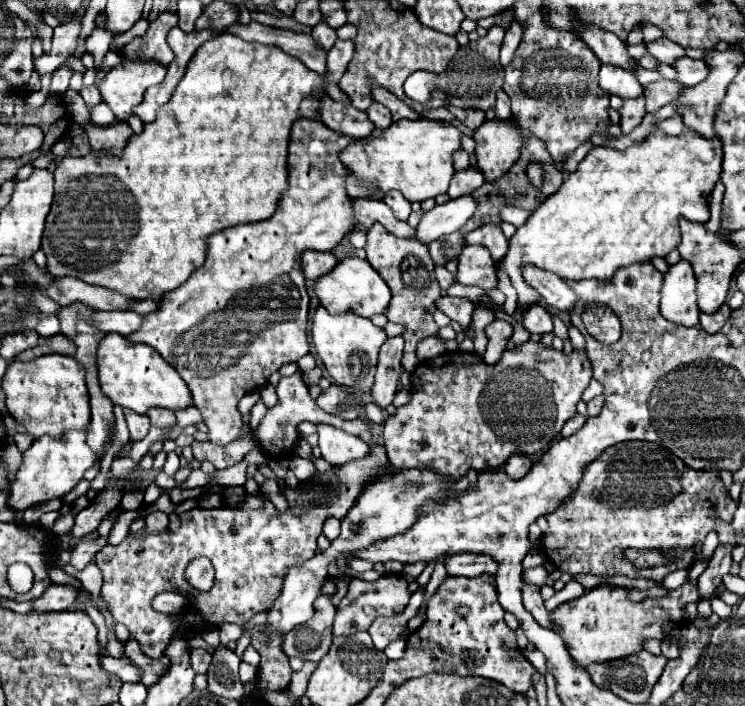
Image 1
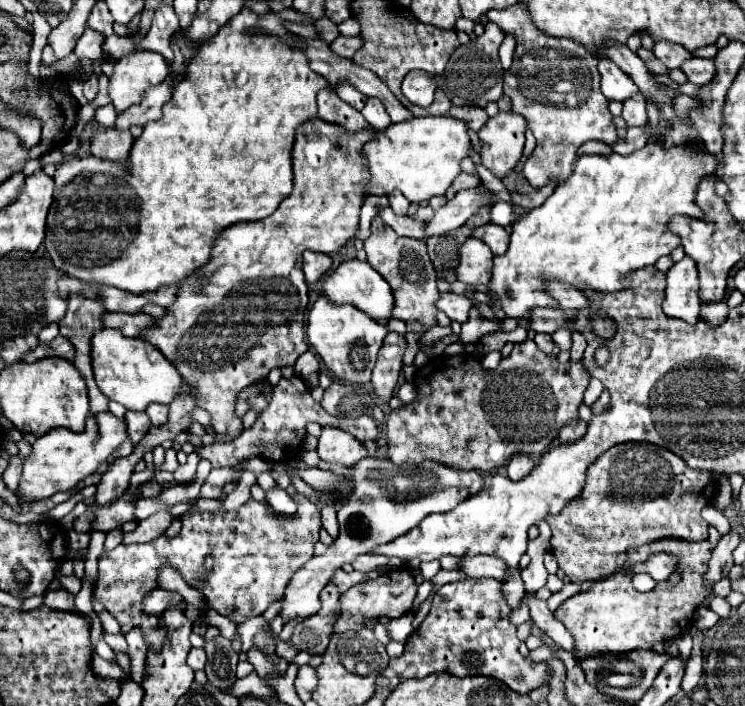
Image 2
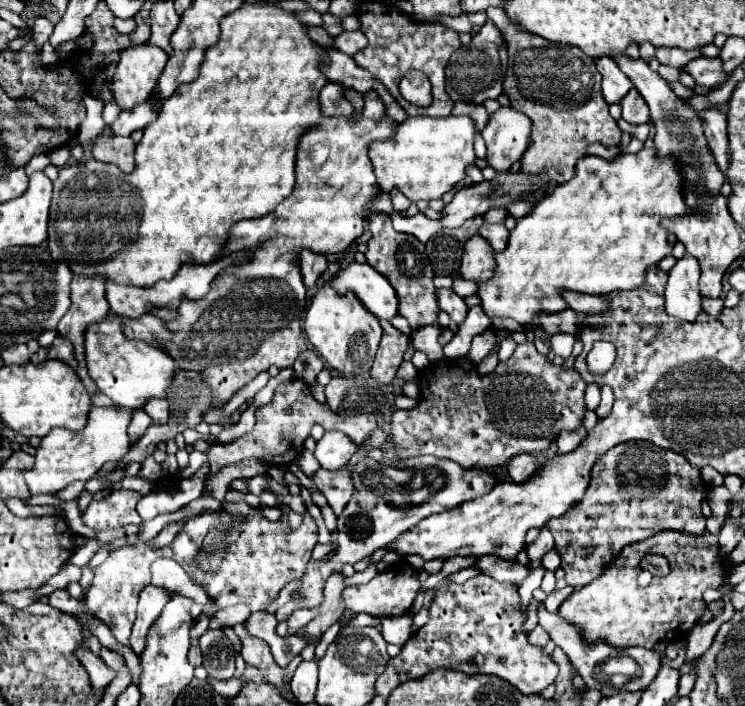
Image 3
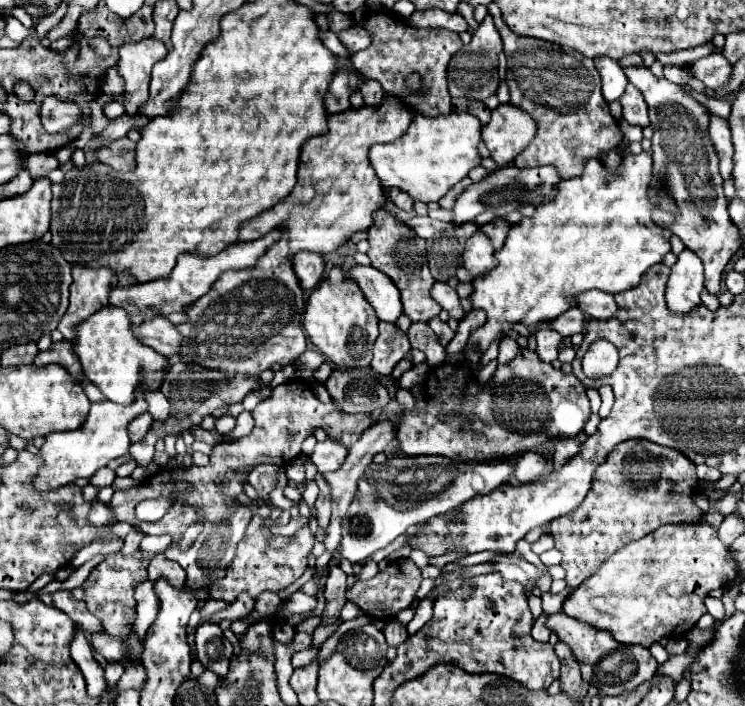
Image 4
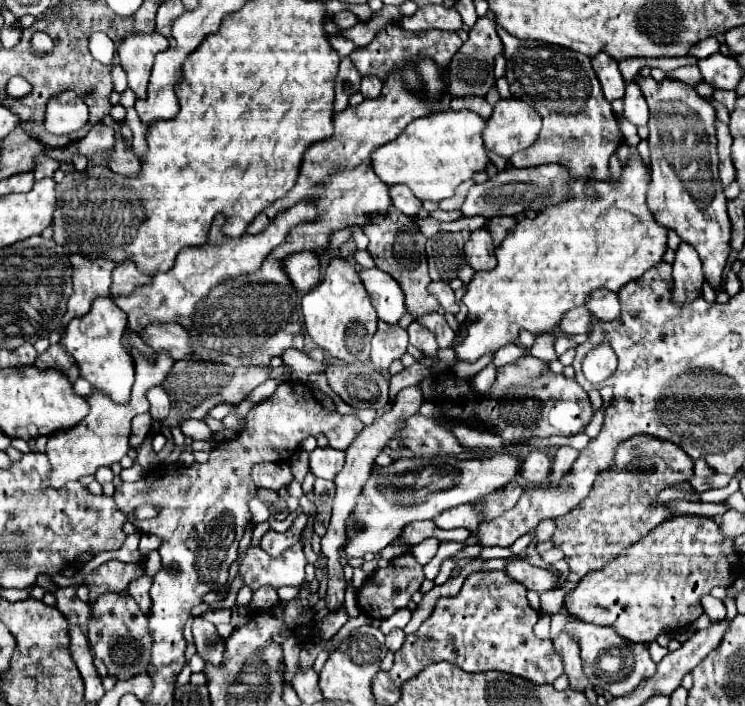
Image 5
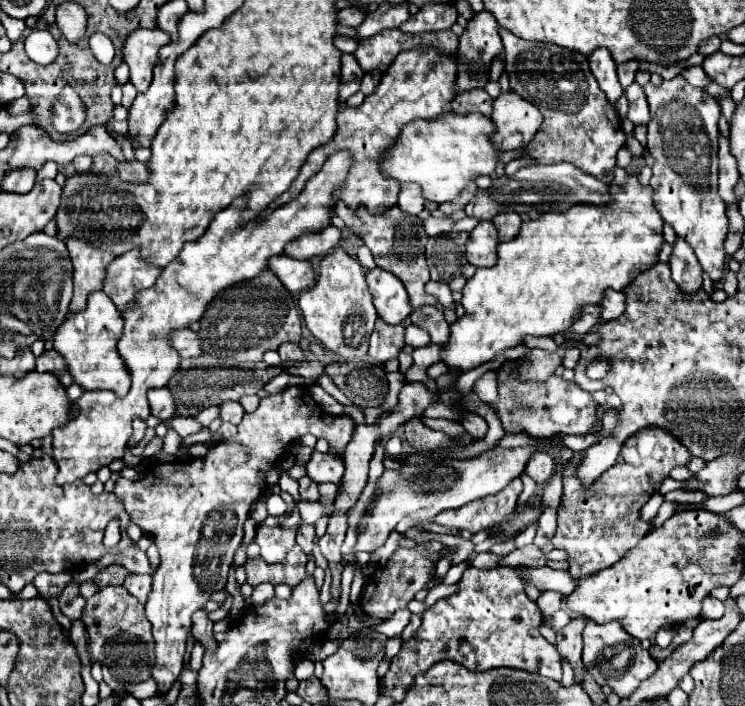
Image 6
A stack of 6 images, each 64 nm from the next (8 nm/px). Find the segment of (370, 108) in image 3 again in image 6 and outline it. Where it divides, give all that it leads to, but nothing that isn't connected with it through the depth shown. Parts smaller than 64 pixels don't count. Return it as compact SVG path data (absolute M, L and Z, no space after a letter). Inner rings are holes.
M368 72L368 74L364 74L364 78L362 78L362 92L368 96L368 94L372 94L374 92L374 86L380 82L380 78L382 78L382 74L380 72Z

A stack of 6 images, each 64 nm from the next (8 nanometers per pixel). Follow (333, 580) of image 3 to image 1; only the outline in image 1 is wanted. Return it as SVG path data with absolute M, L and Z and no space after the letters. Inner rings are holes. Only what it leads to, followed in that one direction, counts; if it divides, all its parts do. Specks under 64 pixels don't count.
M320 594L316 598L314 606L316 606L314 618L310 618L306 624L296 626L292 632L286 634L286 640L284 640L284 646L282 646L286 656L300 656L304 660L314 660L314 662L320 662L322 656L326 656L326 652L332 644L332 622L334 622L334 616L336 616L336 606L332 604L332 596L324 596L324 594Z

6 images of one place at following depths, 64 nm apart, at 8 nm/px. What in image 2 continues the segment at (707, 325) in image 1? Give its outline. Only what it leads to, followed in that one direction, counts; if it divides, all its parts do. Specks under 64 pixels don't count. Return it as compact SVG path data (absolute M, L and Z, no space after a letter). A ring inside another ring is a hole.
M724 302L720 304L702 304L702 312L700 312L702 320L706 320L710 326L718 326L726 320L728 316L728 306Z

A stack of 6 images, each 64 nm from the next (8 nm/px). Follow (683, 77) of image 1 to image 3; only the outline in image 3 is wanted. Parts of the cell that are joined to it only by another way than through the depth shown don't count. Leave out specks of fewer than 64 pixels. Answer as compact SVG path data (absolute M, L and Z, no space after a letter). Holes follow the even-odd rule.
M700 56L700 58L692 60L688 66L684 66L684 72L688 72L696 80L696 84L708 86L708 88L716 88L720 82L726 80L720 58Z

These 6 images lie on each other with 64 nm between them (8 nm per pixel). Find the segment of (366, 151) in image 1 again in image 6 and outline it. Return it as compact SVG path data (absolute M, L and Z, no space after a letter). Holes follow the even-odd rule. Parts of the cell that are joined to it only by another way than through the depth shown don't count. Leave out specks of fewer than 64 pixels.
M450 112L448 116L440 116L440 120L414 120L404 128L400 134L400 140L396 146L384 156L384 176L392 176L398 182L416 182L424 190L424 198L432 202L450 202L460 192L466 188L466 184L474 182L478 176L492 176L498 166L498 156L502 154L494 144L492 144L492 130L494 124L490 118L480 116L480 114L454 114Z

